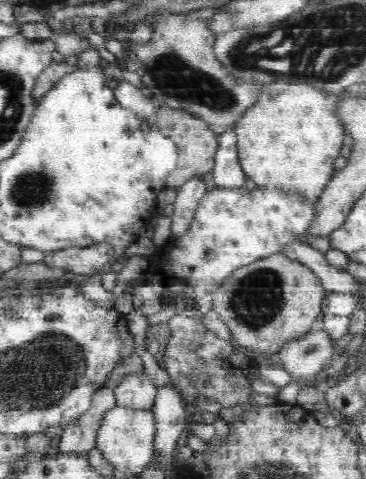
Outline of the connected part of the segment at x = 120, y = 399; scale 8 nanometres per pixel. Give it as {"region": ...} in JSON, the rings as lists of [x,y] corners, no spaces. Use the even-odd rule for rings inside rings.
{"region":[[[143,372],[132,373],[114,386],[116,404],[134,410],[151,410],[157,398],[157,388]]]}

